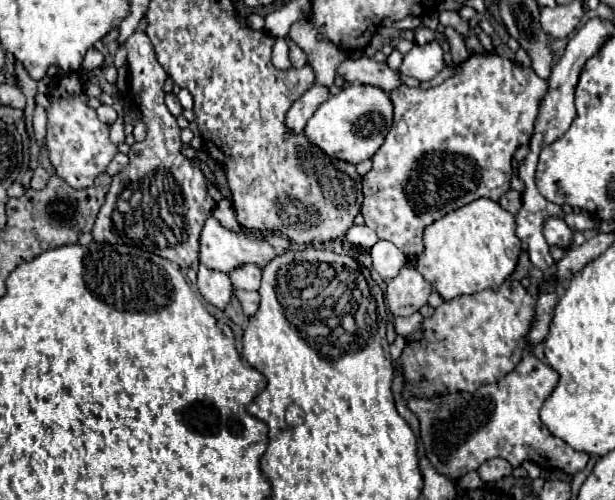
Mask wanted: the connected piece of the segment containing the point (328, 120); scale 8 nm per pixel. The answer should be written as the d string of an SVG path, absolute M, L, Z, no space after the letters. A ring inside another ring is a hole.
M352 84L342 92L330 96L308 120L306 138L312 146L320 148L326 156L338 158L350 164L360 164L370 160L382 146L386 132L392 126L392 102L386 92L374 86Z

